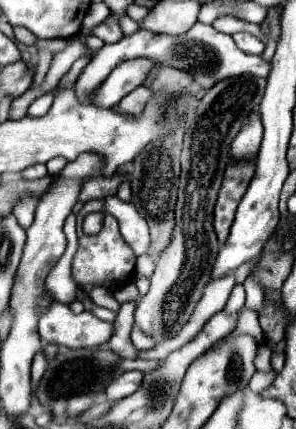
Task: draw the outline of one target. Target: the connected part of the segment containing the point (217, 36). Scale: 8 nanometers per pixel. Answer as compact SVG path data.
M196 22L188 32L180 34L180 36L162 36L162 34L152 34L148 30L138 30L132 36L124 36L116 44L102 46L92 56L90 64L82 70L82 74L78 76L78 80L74 84L74 92L76 92L76 98L80 100L80 104L92 104L92 96L94 96L96 88L108 78L112 68L116 68L124 60L132 60L132 58L140 58L140 56L148 56L148 58L162 62L162 64L166 62L166 66L180 68L180 70L192 74L196 84L200 88L206 88L206 90L210 86L214 86L216 82L228 78L228 76L252 74L252 76L266 78L270 68L272 68L270 62L266 62L262 56L244 54L240 48L236 48L232 36L222 34L222 32L214 30L212 26L206 26L206 24L200 24L200 22Z

